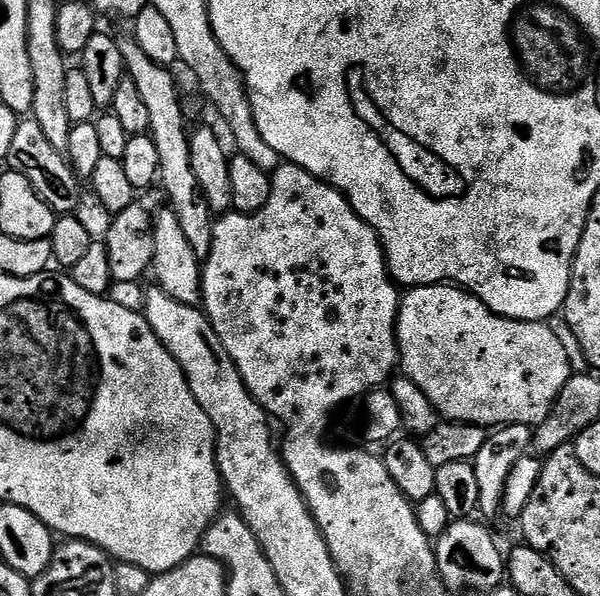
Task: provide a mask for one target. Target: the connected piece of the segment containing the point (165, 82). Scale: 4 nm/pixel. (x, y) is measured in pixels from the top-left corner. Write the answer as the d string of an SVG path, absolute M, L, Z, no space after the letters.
M132 38L120 41L123 62L125 63L125 75L131 82L135 82L140 97L151 117L151 126L148 135L155 142L155 150L159 150L159 177L160 187L165 187L167 206L179 218L179 227L183 235L187 237L187 246L199 257L209 255L213 245L213 226L215 214L207 206L207 198L201 192L199 182L195 178L195 170L191 170L191 154L189 153L190 129L185 128L185 118L181 110L181 102L177 94L177 84L173 81L173 72L151 62L143 50L139 50L137 41Z

